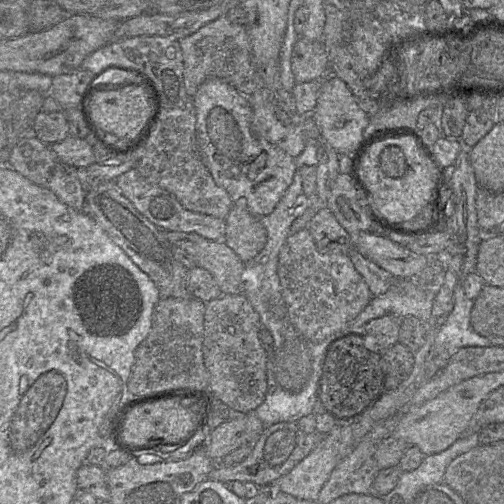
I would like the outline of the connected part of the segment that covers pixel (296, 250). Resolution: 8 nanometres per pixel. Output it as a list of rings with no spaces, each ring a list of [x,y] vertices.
[[[307,228],[288,236],[279,253],[277,273],[290,323],[312,342],[321,342],[339,331],[373,297],[348,254],[320,253]]]

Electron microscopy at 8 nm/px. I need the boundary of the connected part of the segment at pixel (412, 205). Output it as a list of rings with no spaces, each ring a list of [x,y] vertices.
[[[388,135],[366,146],[357,156],[355,175],[371,197],[375,214],[390,221],[413,219],[429,201],[436,179],[436,169],[417,146],[412,136]]]

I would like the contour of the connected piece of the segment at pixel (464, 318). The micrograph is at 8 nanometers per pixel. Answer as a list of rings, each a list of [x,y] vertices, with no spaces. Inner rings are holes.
[[[463,285],[457,286],[454,291],[453,309],[435,336],[436,347],[445,347],[450,352],[450,357],[461,347],[492,345],[489,339],[477,333],[471,325],[473,304],[474,300],[466,296]]]

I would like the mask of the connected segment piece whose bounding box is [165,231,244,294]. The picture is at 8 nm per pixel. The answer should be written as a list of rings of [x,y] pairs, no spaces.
[[[167,231],[165,236],[172,246],[178,246],[192,255],[198,267],[209,271],[223,294],[243,294],[241,276],[244,270],[244,262],[225,242],[209,240],[197,233],[178,231]]]

